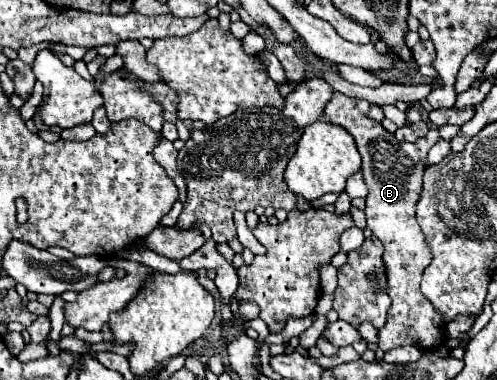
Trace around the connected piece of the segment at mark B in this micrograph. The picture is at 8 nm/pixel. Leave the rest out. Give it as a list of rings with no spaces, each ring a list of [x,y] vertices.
[[[336,91],[325,107],[325,117],[331,123],[345,127],[357,141],[357,149],[363,157],[361,173],[369,187],[367,195],[367,227],[373,235],[383,243],[383,261],[387,271],[387,293],[391,297],[391,309],[387,313],[387,323],[379,329],[379,347],[383,351],[415,345],[421,351],[431,351],[441,345],[443,335],[443,317],[435,313],[435,307],[423,297],[419,283],[425,267],[431,263],[431,249],[427,249],[427,241],[419,223],[415,221],[415,201],[419,201],[419,189],[423,185],[423,169],[427,167],[427,153],[437,143],[437,131],[429,131],[417,143],[401,143],[383,129],[381,123],[367,119],[369,103],[361,99],[347,97]]]

